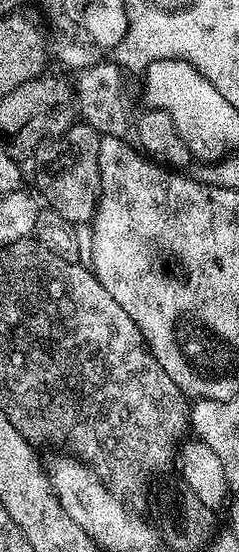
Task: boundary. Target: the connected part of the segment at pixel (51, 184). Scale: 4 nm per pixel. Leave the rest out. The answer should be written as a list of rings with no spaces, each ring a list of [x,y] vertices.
[[[85,124],[69,126],[63,134],[45,142],[34,151],[34,182],[46,197],[45,205],[71,224],[89,223],[94,216],[100,192],[100,135]]]

